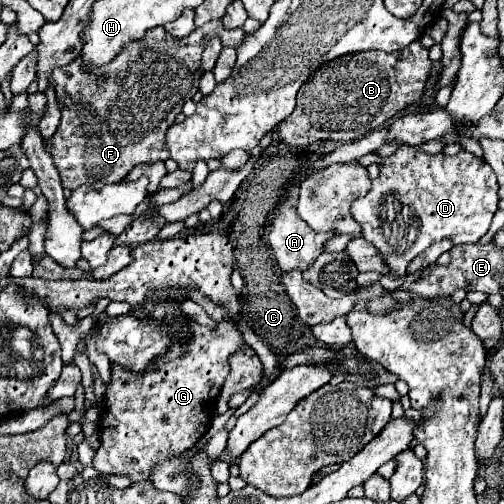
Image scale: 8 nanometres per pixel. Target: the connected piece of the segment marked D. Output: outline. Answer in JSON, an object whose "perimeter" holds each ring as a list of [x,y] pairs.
{"perimeter":[[[400,146],[380,164],[380,176],[372,180],[370,192],[352,202],[352,216],[362,226],[362,236],[374,248],[378,248],[390,272],[404,276],[410,260],[438,240],[448,238],[454,242],[454,246],[478,242],[490,228],[492,216],[498,210],[498,200],[498,182],[484,158],[478,158],[470,152],[460,152],[456,156],[430,156],[414,146]]]}

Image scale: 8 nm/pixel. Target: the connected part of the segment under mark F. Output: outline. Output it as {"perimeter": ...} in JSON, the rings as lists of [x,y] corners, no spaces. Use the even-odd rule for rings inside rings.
{"perimeter":[[[212,20],[178,40],[158,26],[150,28],[142,40],[128,44],[114,62],[100,70],[80,70],[82,64],[78,58],[64,68],[54,68],[50,84],[56,88],[58,102],[64,100],[64,94],[70,94],[73,99],[73,104],[62,110],[54,136],[44,140],[60,172],[62,188],[102,188],[124,180],[138,164],[152,164],[170,156],[164,148],[164,134],[174,124],[176,114],[182,112],[184,102],[198,90],[202,76],[200,54],[210,36],[224,38],[223,46],[233,47],[242,44],[246,32],[244,28],[226,30],[221,20]],[[102,78],[106,78],[104,84]]]}

